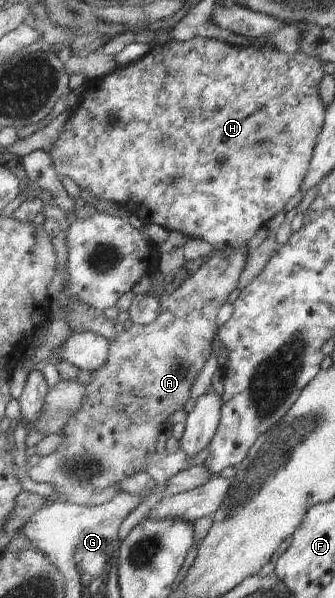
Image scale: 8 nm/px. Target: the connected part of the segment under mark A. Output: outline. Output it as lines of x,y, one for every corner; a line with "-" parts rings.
235,252
231,256
213,255
188,277
171,294
158,296
161,301
161,316
151,324
134,324
122,332
109,346
109,358
105,367
91,372
91,382
86,385
87,398
69,420
63,430
63,444
57,452
39,458
37,465
27,469
27,475
37,484
47,483
67,502
101,506
111,502
119,490
119,482
127,476
147,472
149,454
155,454
157,436
168,432
167,417
184,410
185,402
191,398
191,386
197,380
199,372
205,368
211,350
213,338
218,337
217,310
229,300
239,284
239,276
244,273
247,253

